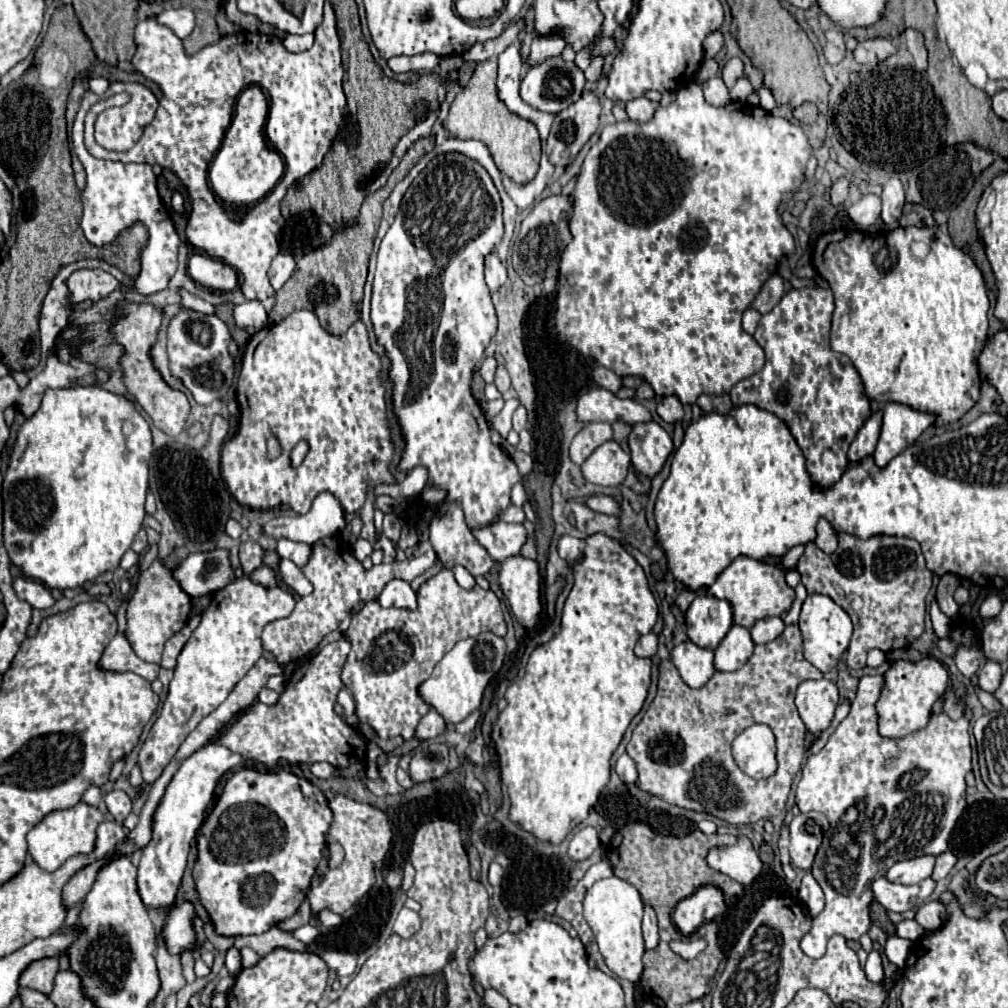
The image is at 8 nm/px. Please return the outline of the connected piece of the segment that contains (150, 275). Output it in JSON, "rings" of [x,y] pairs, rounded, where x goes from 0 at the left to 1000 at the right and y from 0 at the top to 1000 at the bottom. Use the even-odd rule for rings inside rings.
{"rings":[[[85,89],[79,109],[75,113],[73,125],[71,125],[71,147],[77,155],[77,159],[83,165],[85,171],[85,185],[81,188],[81,204],[83,204],[83,214],[81,214],[81,228],[83,234],[89,242],[93,244],[103,244],[111,242],[117,232],[135,220],[141,220],[147,228],[147,240],[139,250],[141,258],[141,270],[133,278],[133,286],[141,294],[149,294],[153,290],[159,290],[167,284],[169,276],[175,270],[177,264],[177,244],[179,236],[173,228],[171,216],[165,208],[165,204],[159,198],[157,187],[155,187],[155,175],[151,171],[149,163],[123,163],[123,161],[109,161],[109,159],[97,159],[93,157],[85,145],[83,145],[83,115],[89,109],[91,103],[107,97],[109,93],[103,91],[103,95],[93,93],[91,89]]]}

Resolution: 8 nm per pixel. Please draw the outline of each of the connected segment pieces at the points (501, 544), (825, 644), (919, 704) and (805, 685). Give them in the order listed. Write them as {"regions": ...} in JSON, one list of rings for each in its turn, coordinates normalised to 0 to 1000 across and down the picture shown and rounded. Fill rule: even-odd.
{"regions":[[[[498,516],[468,528],[492,558],[500,558],[506,552],[514,552],[518,542],[526,536],[526,530],[520,520],[504,520]]],[[[806,589],[800,593],[794,605],[794,627],[796,627],[796,637],[798,637],[798,653],[804,659],[808,659],[813,667],[819,669],[831,659],[835,647],[843,639],[845,615],[837,607],[837,603],[831,601],[823,591]]],[[[915,653],[909,659],[891,655],[877,671],[879,683],[875,683],[875,690],[871,694],[871,720],[875,730],[899,730],[911,722],[917,722],[919,714],[923,714],[925,698],[935,692],[940,683],[938,663],[927,653]]],[[[819,673],[798,675],[790,687],[790,702],[794,712],[808,730],[823,720],[831,696],[831,683]]]]}

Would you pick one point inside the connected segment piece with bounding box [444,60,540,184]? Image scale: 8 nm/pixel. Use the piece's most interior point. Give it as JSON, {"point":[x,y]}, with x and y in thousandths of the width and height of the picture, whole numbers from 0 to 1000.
{"point":[472,113]}

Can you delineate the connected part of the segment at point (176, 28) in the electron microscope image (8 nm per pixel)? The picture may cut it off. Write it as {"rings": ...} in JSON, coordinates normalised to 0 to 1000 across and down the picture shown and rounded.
{"rings":[[[171,8],[171,10],[163,10],[157,16],[159,24],[165,24],[177,38],[185,38],[188,36],[188,32],[194,26],[192,20],[192,12],[188,8]]]}

